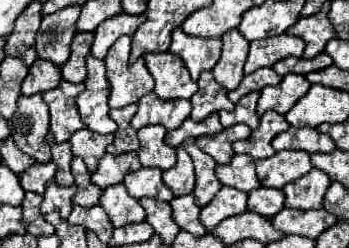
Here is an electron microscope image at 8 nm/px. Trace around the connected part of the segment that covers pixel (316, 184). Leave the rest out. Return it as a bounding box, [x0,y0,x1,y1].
[282,168,330,210]

